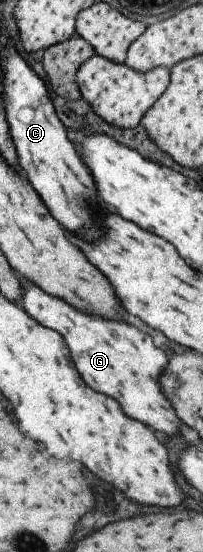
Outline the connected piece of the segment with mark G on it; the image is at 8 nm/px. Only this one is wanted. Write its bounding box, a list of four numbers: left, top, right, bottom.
[19,279,180,436]

